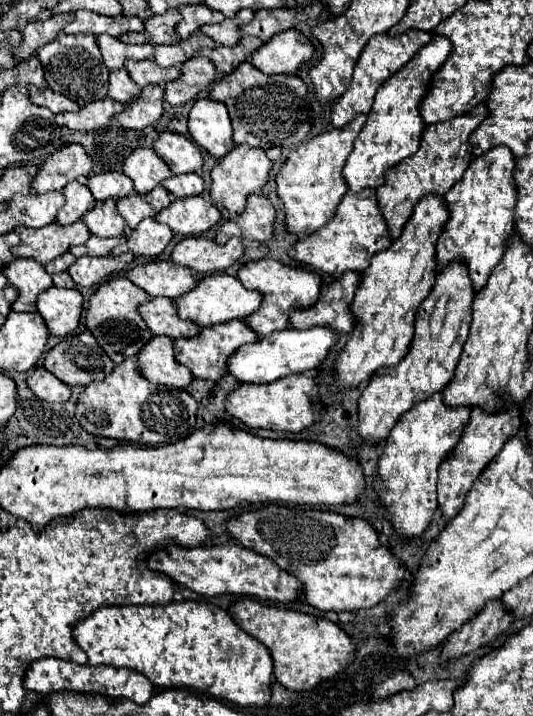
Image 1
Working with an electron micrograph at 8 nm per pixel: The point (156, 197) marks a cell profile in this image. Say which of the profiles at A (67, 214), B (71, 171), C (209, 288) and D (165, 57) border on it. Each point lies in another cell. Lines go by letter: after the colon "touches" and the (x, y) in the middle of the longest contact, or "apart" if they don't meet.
A: apart
B: apart
C: apart
D: apart

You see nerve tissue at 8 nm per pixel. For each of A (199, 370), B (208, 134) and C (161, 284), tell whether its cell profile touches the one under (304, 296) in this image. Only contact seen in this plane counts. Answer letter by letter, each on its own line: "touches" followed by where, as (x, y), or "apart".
A: touches (250, 328)
B: apart
C: apart

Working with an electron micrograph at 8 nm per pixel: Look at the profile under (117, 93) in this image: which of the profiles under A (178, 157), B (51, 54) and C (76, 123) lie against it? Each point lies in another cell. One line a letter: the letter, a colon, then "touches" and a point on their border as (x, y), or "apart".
A: apart
B: touches (107, 83)
C: touches (116, 100)

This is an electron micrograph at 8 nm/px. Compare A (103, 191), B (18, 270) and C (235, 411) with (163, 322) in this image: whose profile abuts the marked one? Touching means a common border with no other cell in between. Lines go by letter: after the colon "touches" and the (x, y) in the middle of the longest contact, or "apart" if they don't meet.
A: apart
B: apart
C: apart

